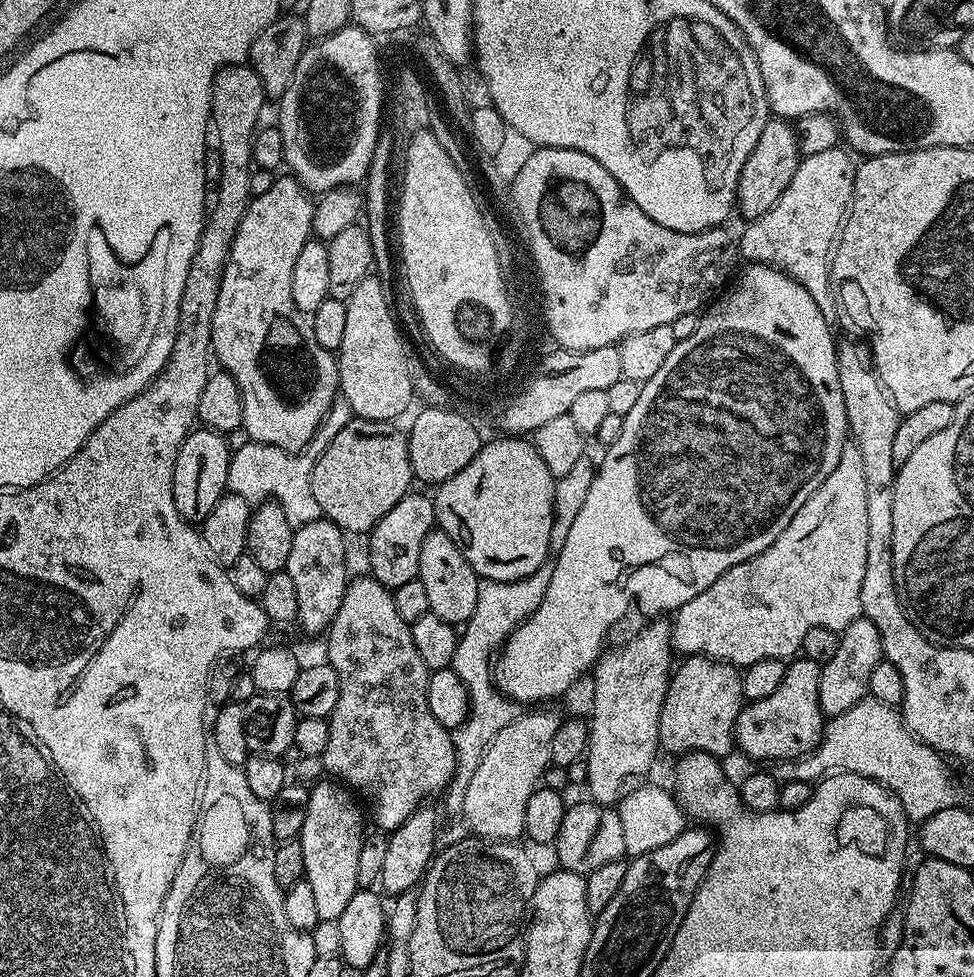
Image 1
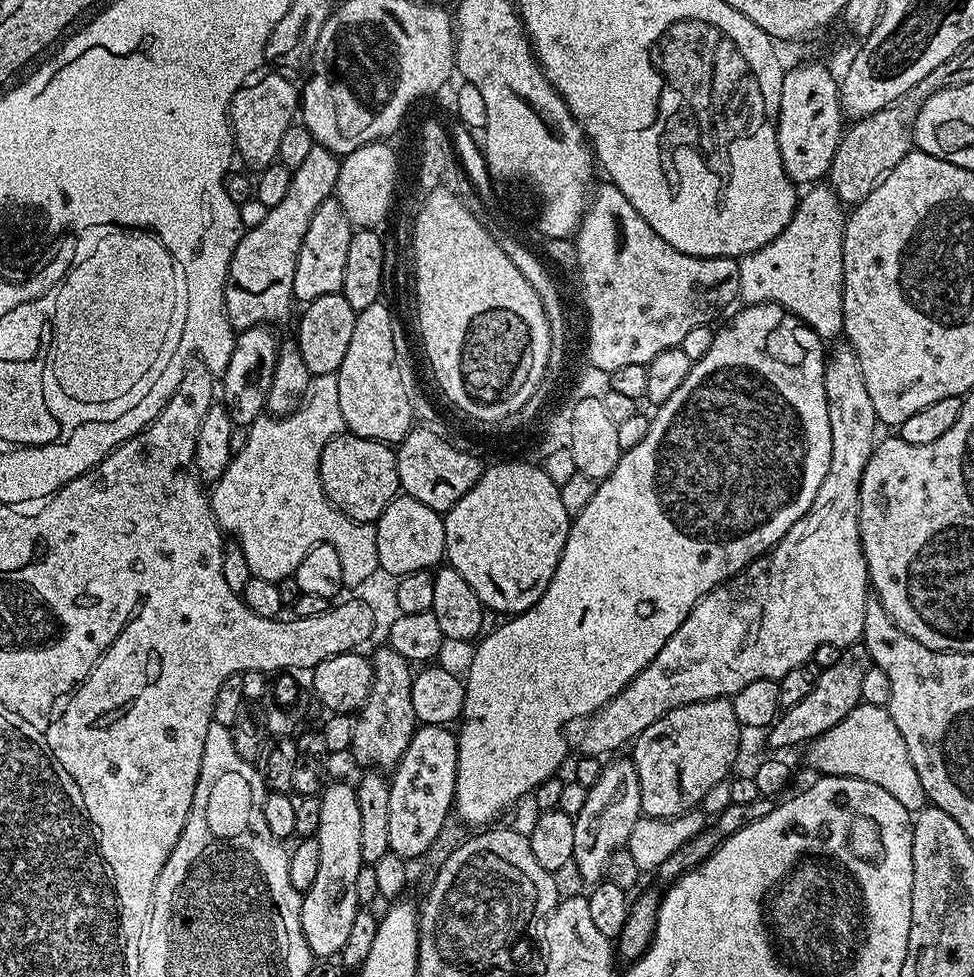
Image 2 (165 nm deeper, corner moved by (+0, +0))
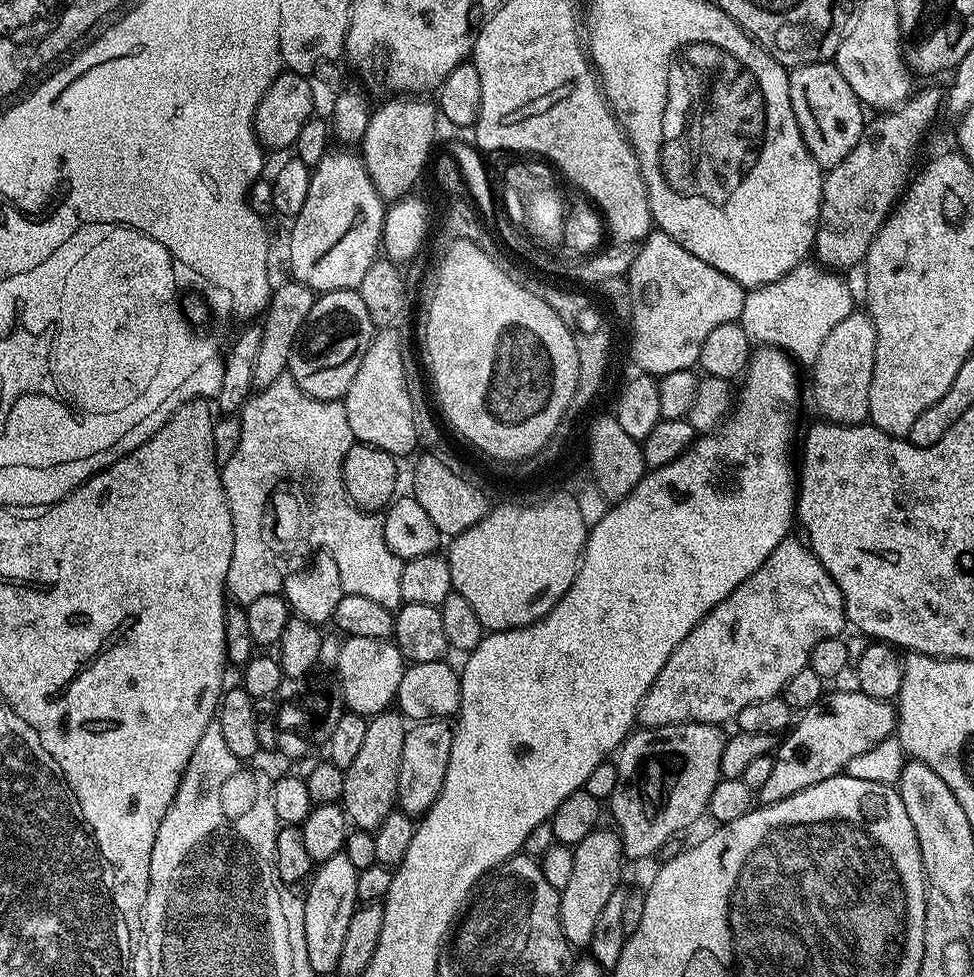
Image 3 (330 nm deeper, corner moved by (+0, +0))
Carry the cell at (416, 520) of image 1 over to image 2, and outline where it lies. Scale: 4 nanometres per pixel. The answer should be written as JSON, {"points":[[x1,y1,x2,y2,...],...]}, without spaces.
{"points":[[398,494,389,502,386,510,382,510,382,514,374,523,379,569,387,574,399,578,415,572,427,572,435,569,445,559,444,518,441,513,430,510,430,506,422,506,422,502]]}

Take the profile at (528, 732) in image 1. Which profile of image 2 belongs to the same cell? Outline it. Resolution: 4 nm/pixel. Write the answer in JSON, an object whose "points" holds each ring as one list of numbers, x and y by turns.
{"points":[[847,342,837,343,836,346,837,348,833,352,831,349,827,353,824,361,826,398,828,399,828,409,830,410,830,446,832,447,830,450,830,470,826,470,826,478,822,478,822,486,818,486,818,494,814,494,814,502,810,502,810,510,806,510,806,514,802,514,802,518,798,518,798,522,794,522,794,526,790,526,788,533,769,552,759,556,757,560,751,560,737,576,731,576,723,584,719,584,714,590,707,592,692,607,690,614,682,622,682,626,678,626,678,630,674,630,674,634,668,639,666,646,662,646,662,650,658,650,658,654,653,660,615,698,610,702,606,702,606,706,602,706,597,712,593,712,587,719,574,720,568,725,566,735,571,747,575,751,577,748,577,753,580,756,604,758,609,754,619,753,616,751,623,744,625,746,631,745,636,737,642,734,642,730,646,730,646,726,658,722,658,718,662,718,670,710,674,710,682,704,730,698,734,694,738,694,738,690,742,690,742,686,750,686,750,682,758,682,759,680,779,681,790,670,809,663,814,650,818,650,818,646,833,644,835,648,843,649,845,646,855,644,861,639,862,621,866,614,866,602,870,599,870,585,868,583,868,567,864,561,864,551,860,541,860,483,862,482,862,474,866,470,866,462,870,462,872,449,878,443,878,435,876,436,878,421,874,414,874,405,870,403,870,394,866,390,866,382,862,378,862,370,858,366,858,354,854,354,852,345]]}

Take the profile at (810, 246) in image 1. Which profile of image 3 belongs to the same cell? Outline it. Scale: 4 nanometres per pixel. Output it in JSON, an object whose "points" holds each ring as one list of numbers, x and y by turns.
{"points":[[816,262,799,264,778,282,770,282,761,288,751,289,745,295,742,314,738,322,742,330,746,330,748,337,757,345,781,348,797,365,810,366,818,358,818,350,822,350,822,342,826,342,830,330,834,330,834,326,838,326,838,322,842,322,842,318,846,318,854,310,852,288,840,276,843,275]]}

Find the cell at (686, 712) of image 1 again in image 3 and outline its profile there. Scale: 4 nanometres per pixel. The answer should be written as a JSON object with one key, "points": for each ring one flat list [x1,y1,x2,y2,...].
{"points":[[714,724,641,727,620,745,614,760,618,786,614,786,610,801,611,823,620,834,629,861,659,853,665,844,677,839,675,836,683,828,707,813,710,794,714,794,714,786,722,778,720,763,726,736,720,732]]}

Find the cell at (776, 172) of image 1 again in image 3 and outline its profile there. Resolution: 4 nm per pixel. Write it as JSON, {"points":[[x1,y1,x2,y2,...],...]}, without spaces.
{"points":[[835,63,803,64,801,68,793,68,788,74,790,86,790,102,794,106,794,118,798,118,798,126,802,130,802,138,821,170,838,166,854,146,858,146,858,138,862,138,866,123,865,109,860,99,850,90,850,82,842,78]]}

